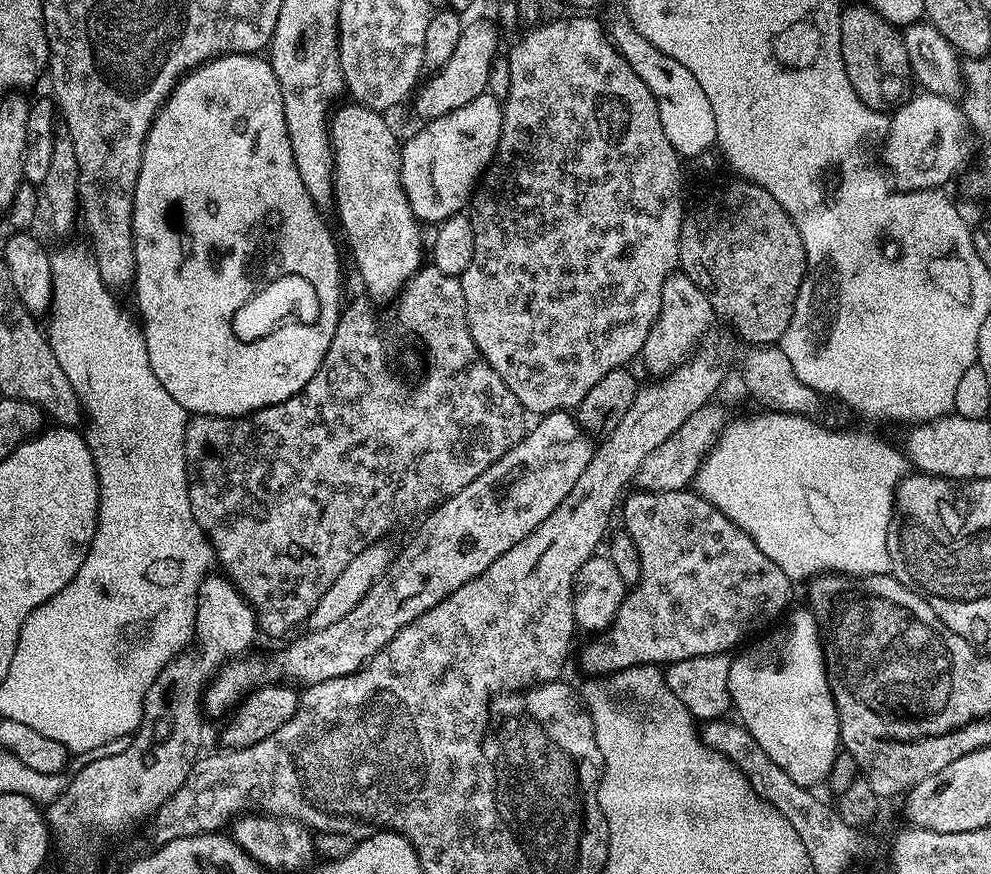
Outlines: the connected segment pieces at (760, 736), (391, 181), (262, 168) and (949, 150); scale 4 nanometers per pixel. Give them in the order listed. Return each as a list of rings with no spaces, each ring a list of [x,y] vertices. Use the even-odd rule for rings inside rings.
[[[811,610],[796,612],[792,616],[792,629],[781,640],[772,640],[769,644],[760,644],[740,657],[735,657],[730,666],[730,698],[732,708],[737,712],[739,723],[748,729],[748,733],[766,750],[766,754],[794,782],[803,788],[815,789],[816,783],[827,781],[828,771],[834,766],[836,753],[841,751],[840,715],[836,709],[836,700],[832,697],[830,673],[824,663],[822,647],[822,629],[816,623],[816,615]]]
[[[341,103],[330,116],[334,212],[340,215],[340,228],[356,255],[360,280],[369,292],[365,293],[376,302],[395,301],[401,288],[425,263],[426,240],[424,244],[420,237],[421,221],[412,213],[412,204],[402,186],[401,141],[396,141],[391,126],[381,113],[364,104],[347,103]]]
[[[256,54],[218,56],[181,79],[150,126],[136,189],[132,195],[132,237],[136,243],[134,289],[136,304],[140,307],[139,319],[146,338],[146,350],[150,354],[150,366],[154,370],[154,378],[166,386],[166,394],[170,394],[170,398],[174,398],[174,402],[178,402],[178,406],[185,408],[189,414],[198,416],[246,416],[301,392],[306,382],[314,378],[320,360],[326,358],[328,341],[334,334],[338,319],[336,266],[340,256],[336,253],[336,240],[328,232],[327,222],[320,218],[321,209],[313,203],[306,186],[302,186],[302,174],[298,174],[290,144],[280,83],[271,63],[267,59],[260,59],[264,58]],[[284,276],[288,276],[288,284],[316,284],[316,292],[320,292],[320,296],[316,296],[316,300],[308,300],[308,308],[312,308],[308,316],[312,316],[312,320],[308,320],[308,324],[288,324],[288,328],[280,328],[276,336],[268,336],[268,340],[260,340],[260,344],[252,340],[252,348],[248,348],[248,340],[236,340],[236,332],[244,332],[249,337],[252,332],[264,332],[264,284],[272,284],[272,280],[284,280]]]
[[[921,91],[919,95],[905,100],[891,113],[883,137],[883,163],[895,187],[910,192],[943,189],[955,172],[963,170],[972,152],[970,125],[961,107],[959,110],[956,106],[957,101],[933,92]]]

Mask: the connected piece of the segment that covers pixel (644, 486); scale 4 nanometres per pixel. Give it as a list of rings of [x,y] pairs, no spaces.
[[[717,402],[703,404],[690,418],[686,418],[684,425],[677,432],[668,436],[653,452],[642,458],[642,466],[638,466],[634,484],[641,492],[678,492],[687,489],[695,481],[696,472],[700,469],[700,463],[712,450],[713,444],[720,439],[720,433],[724,431],[729,423],[730,417],[724,413],[724,408]]]

